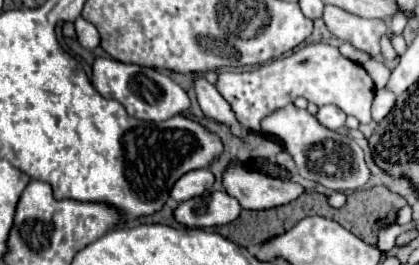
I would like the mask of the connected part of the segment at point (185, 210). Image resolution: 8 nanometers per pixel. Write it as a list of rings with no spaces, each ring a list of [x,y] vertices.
[[[209,192],[199,198],[181,202],[173,216],[187,228],[211,228],[233,222],[241,214],[241,206],[227,192]]]

